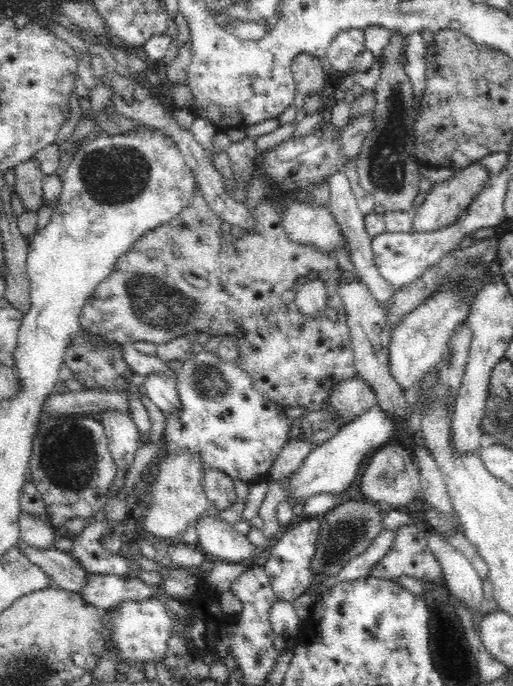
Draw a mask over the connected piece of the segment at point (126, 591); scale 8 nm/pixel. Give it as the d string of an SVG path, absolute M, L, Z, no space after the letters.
M88 573L86 576L86 586L82 588L82 599L89 605L97 609L112 609L123 601L148 600L156 596L156 587L148 586L139 578L124 580L123 577L114 574Z

